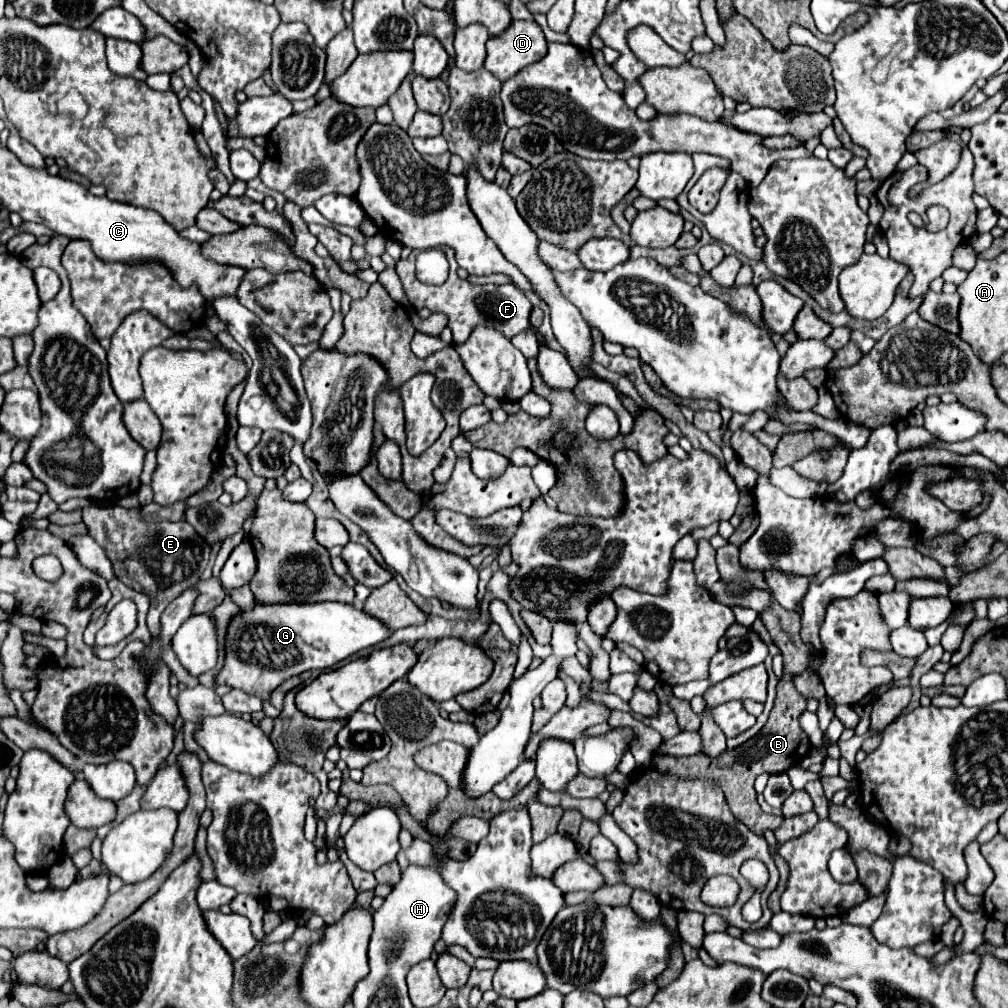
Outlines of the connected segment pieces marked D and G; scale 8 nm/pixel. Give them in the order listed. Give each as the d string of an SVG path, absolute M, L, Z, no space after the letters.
M512 20L512 24L486 44L488 56L484 66L496 74L498 80L516 76L528 64L546 56L546 38L534 20Z
M314 602L314 604L262 604L232 616L224 642L224 668L216 674L216 684L238 688L246 694L268 700L272 690L284 680L308 670L326 670L350 654L370 648L392 630L352 604Z

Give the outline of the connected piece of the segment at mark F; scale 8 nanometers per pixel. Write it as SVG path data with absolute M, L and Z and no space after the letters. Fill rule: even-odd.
M440 246L440 248L444 250L444 254L446 254L450 265L448 279L442 286L430 286L430 284L424 284L424 282L420 282L416 278L416 274L414 274L414 260L420 254L416 250L412 250L406 260L398 260L396 262L396 272L398 272L398 276L400 276L402 284L404 284L404 290L408 294L410 304L416 310L420 310L422 306L426 306L432 312L442 312L442 314L448 316L448 320L450 320L448 326L452 328L454 344L462 344L464 340L468 340L468 336L470 336L470 332L472 332L472 328L476 324L484 324L484 326L496 328L496 330L504 332L504 336L508 336L508 338L512 338L514 334L522 332L526 328L532 328L530 322L528 322L532 304L522 294L522 290L518 290L514 284L474 286L468 280L462 280L457 274L458 264L455 260L454 250L450 246Z

